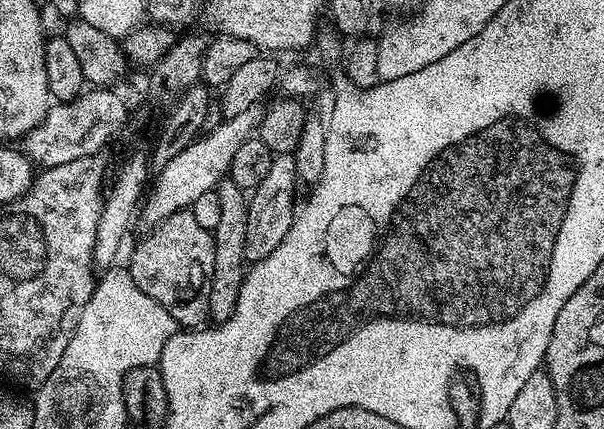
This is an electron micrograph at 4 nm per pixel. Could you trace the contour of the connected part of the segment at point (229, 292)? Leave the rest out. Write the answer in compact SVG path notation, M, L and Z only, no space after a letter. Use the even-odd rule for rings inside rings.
M223 178L216 186L217 221L211 229L215 242L215 266L211 274L211 294L209 295L208 319L220 322L231 318L235 302L239 300L239 290L245 281L247 261L245 243L247 242L247 218L249 217L249 200L246 193L238 188L234 180Z

